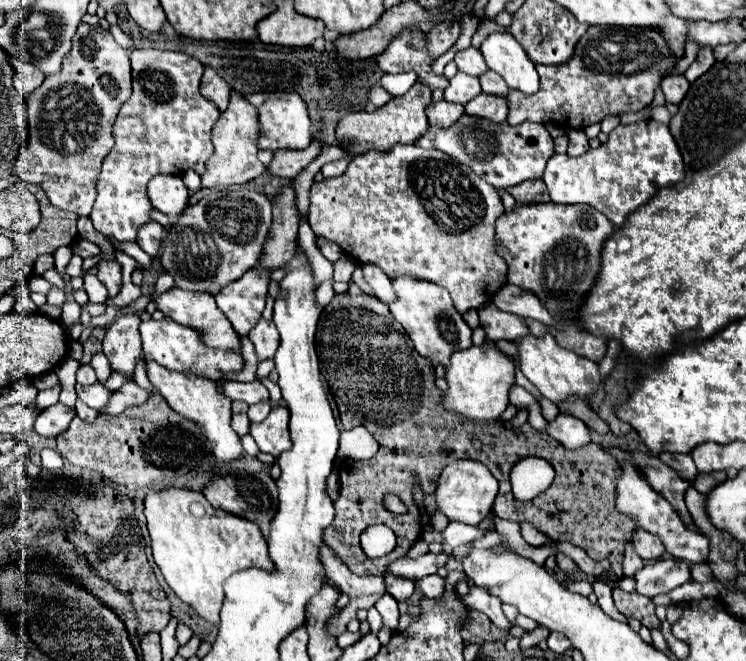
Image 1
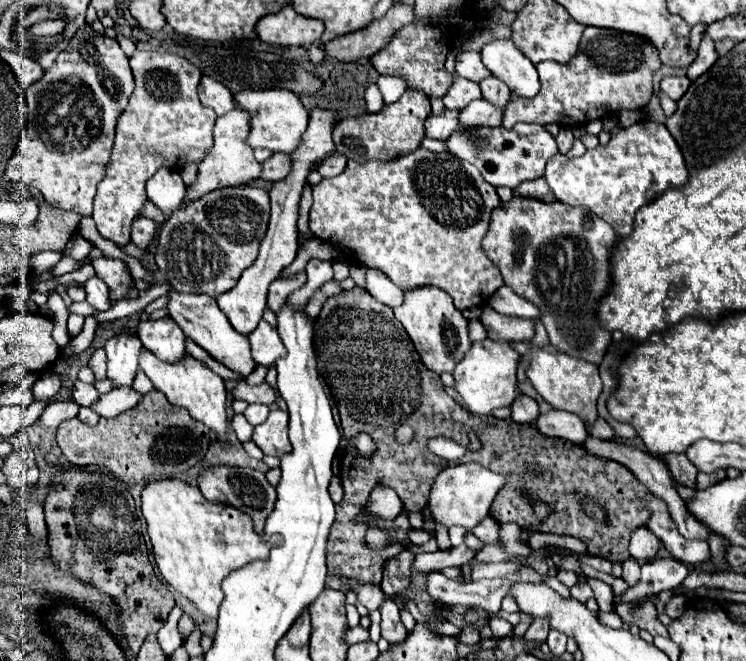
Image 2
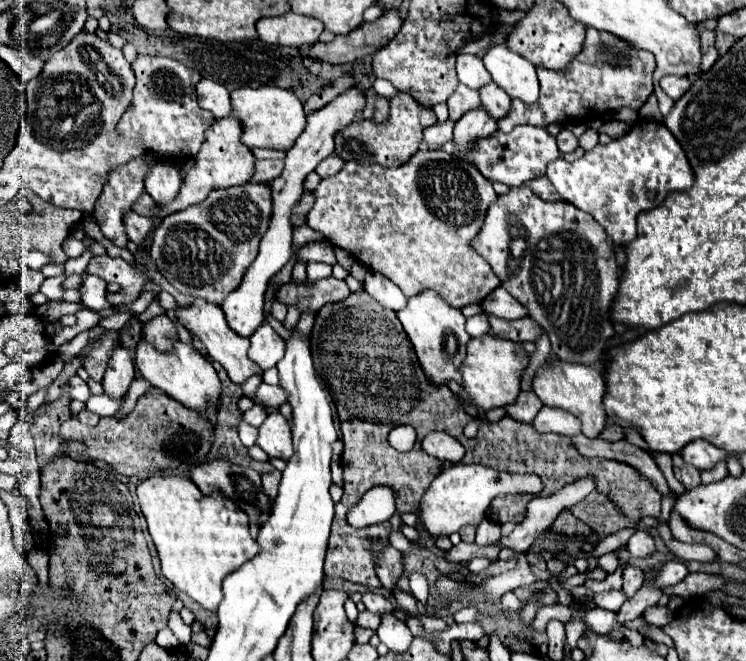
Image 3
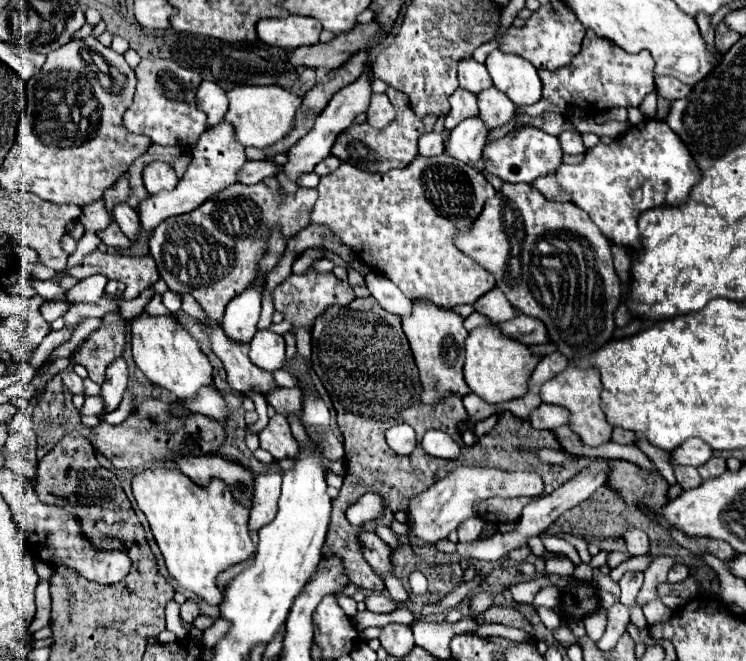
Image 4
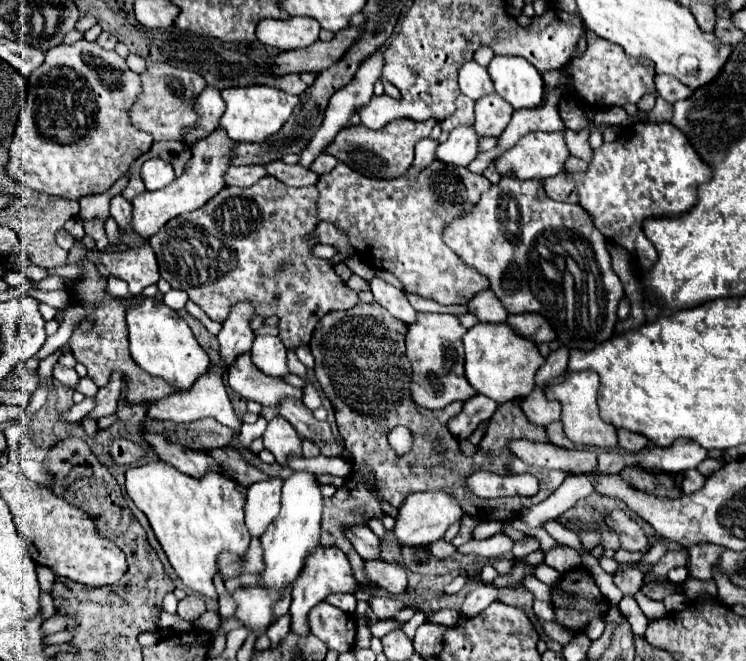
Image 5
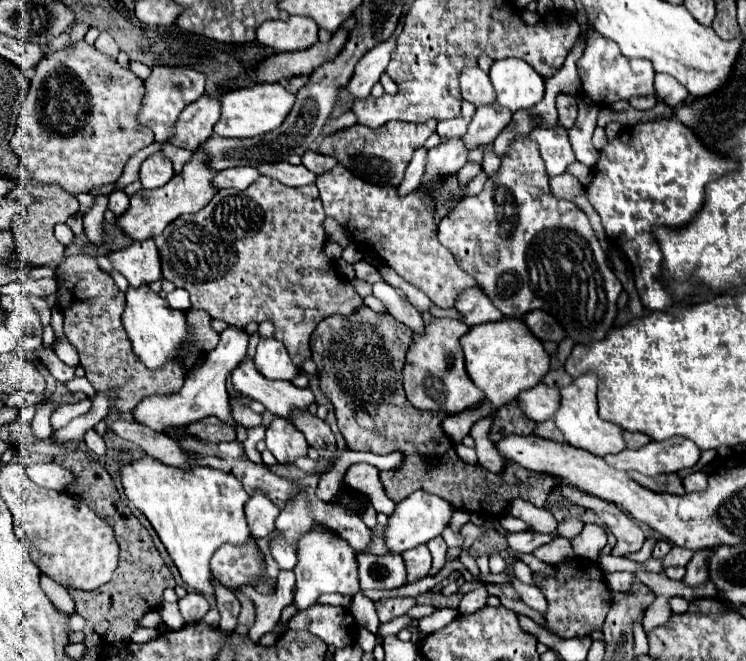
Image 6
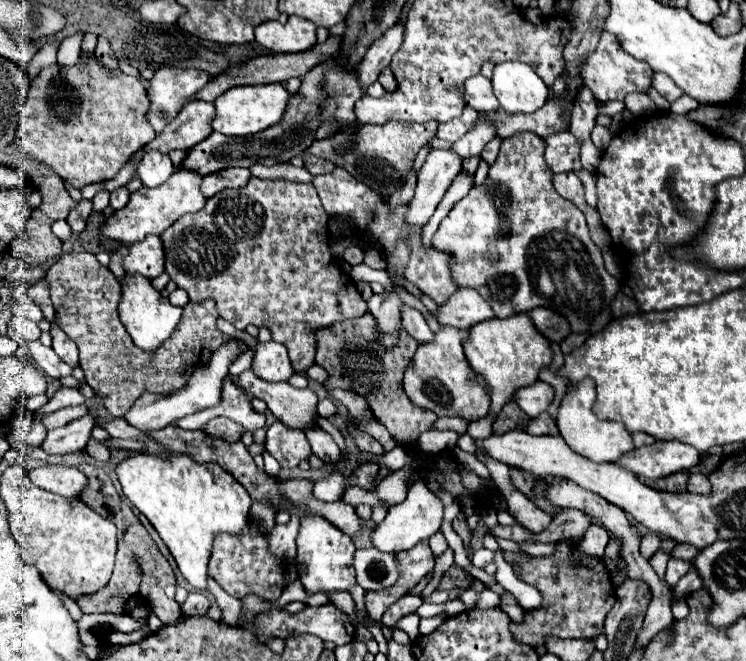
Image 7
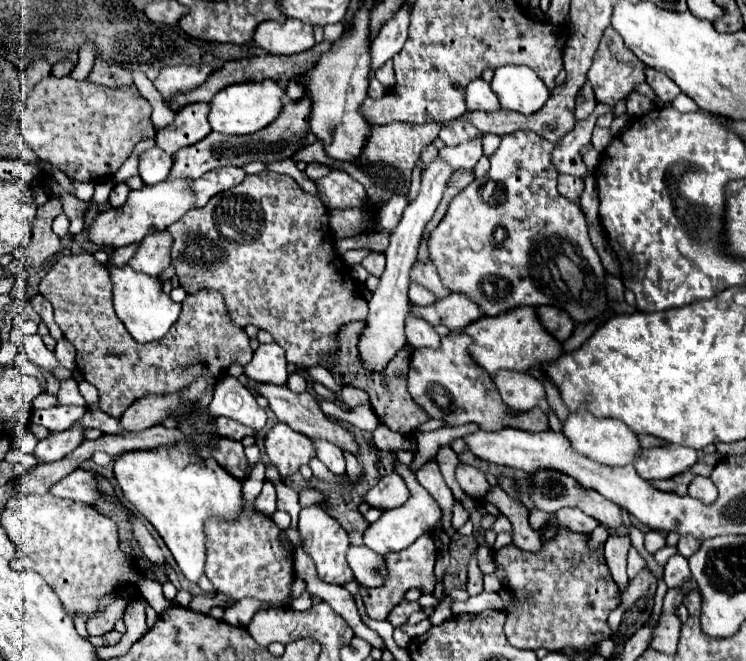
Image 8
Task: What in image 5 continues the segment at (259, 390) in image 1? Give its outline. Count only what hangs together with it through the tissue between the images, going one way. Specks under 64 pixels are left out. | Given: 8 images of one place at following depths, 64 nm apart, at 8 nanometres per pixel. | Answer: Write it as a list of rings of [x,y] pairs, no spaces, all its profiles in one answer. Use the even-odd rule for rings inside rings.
[[[284,400],[278,408],[280,416],[290,420],[290,424],[302,434],[306,440],[314,442],[324,456],[342,456],[342,446],[336,442],[330,424],[320,422],[312,416],[312,412],[300,400]]]

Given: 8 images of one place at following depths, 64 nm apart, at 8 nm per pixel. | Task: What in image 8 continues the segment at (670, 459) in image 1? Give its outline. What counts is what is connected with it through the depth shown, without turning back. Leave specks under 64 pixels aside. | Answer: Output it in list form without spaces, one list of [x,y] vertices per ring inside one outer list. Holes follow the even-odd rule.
[[[696,476],[696,480],[692,480],[692,484],[690,484],[690,488],[688,488],[688,494],[690,494],[692,498],[702,500],[704,504],[712,504],[712,502],[716,500],[716,496],[718,496],[718,490],[716,490],[716,486],[712,484],[710,478]]]

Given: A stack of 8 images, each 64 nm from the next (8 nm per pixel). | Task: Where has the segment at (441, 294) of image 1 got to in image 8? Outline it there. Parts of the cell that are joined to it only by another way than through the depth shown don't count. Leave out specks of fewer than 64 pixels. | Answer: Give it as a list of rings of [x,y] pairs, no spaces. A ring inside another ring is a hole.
[[[452,332],[450,336],[442,338],[440,350],[420,348],[412,354],[412,368],[408,372],[408,392],[412,394],[414,402],[430,418],[444,420],[444,426],[462,426],[472,422],[482,430],[500,430],[506,426],[528,432],[548,430],[548,418],[544,418],[544,412],[540,412],[540,408],[532,408],[528,412],[514,412],[500,400],[500,394],[496,392],[488,372],[484,372],[484,368],[480,368],[472,360],[468,352],[470,344],[472,338],[468,338],[464,332]],[[414,372],[418,380],[412,378]]]

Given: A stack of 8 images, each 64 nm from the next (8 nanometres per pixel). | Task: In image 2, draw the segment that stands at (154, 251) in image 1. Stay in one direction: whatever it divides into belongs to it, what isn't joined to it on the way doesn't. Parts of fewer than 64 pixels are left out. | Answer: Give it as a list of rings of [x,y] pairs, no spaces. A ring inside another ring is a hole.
[[[136,218],[134,222],[132,222],[132,228],[130,228],[130,236],[132,236],[132,242],[138,246],[138,248],[142,248],[142,250],[146,250],[148,246],[150,246],[150,242],[154,240],[154,236],[156,236],[156,232],[158,232],[158,224],[154,222],[154,220],[150,220],[150,218]]]

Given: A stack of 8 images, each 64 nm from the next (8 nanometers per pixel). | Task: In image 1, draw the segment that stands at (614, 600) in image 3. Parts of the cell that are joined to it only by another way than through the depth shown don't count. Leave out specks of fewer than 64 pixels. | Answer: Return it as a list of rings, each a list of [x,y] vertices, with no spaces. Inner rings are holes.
[[[660,558],[646,562],[636,574],[636,592],[648,598],[670,592],[672,588],[690,580],[690,566],[682,560]]]

